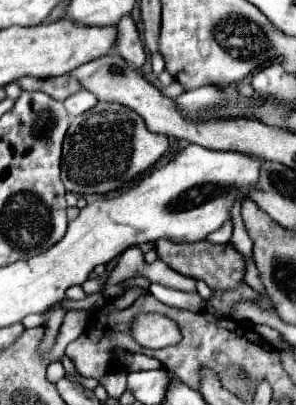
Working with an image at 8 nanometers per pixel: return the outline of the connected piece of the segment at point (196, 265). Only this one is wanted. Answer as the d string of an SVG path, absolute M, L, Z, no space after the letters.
M159 239L155 242L155 248L157 248L159 258L171 270L175 270L175 272L179 272L183 276L199 278L215 292L215 296L211 300L207 300L207 312L213 314L215 318L229 318L231 316L231 308L237 302L245 302L245 300L257 298L257 292L251 286L247 286L245 280L243 280L243 276L245 276L245 258L233 244L217 246L217 244L207 242L207 240L175 244L169 240Z

